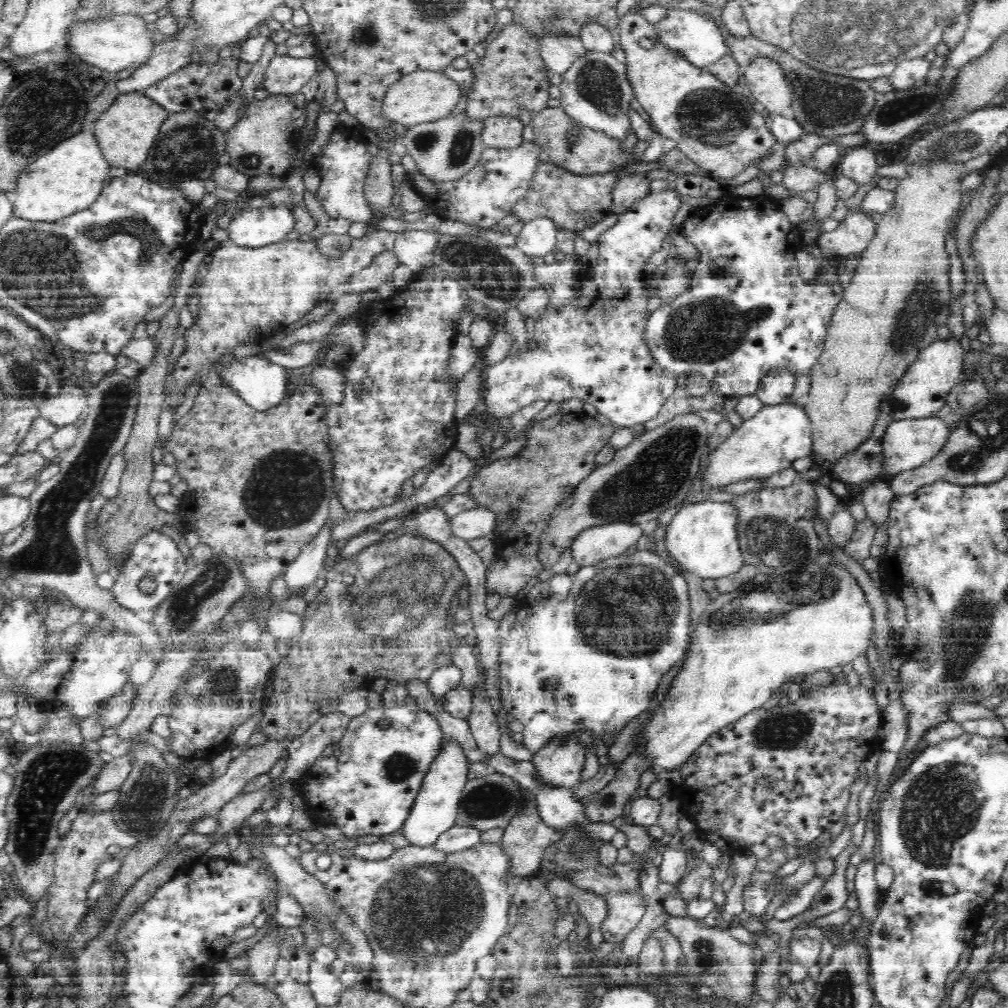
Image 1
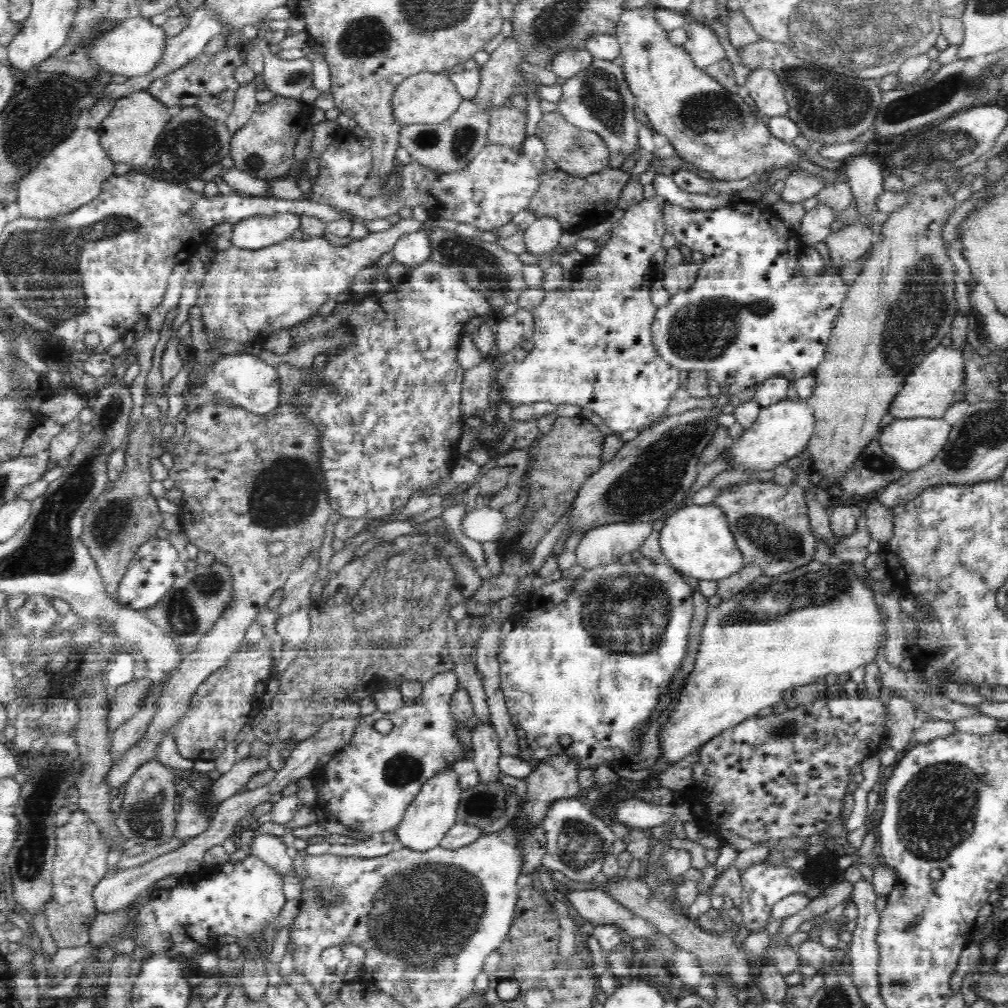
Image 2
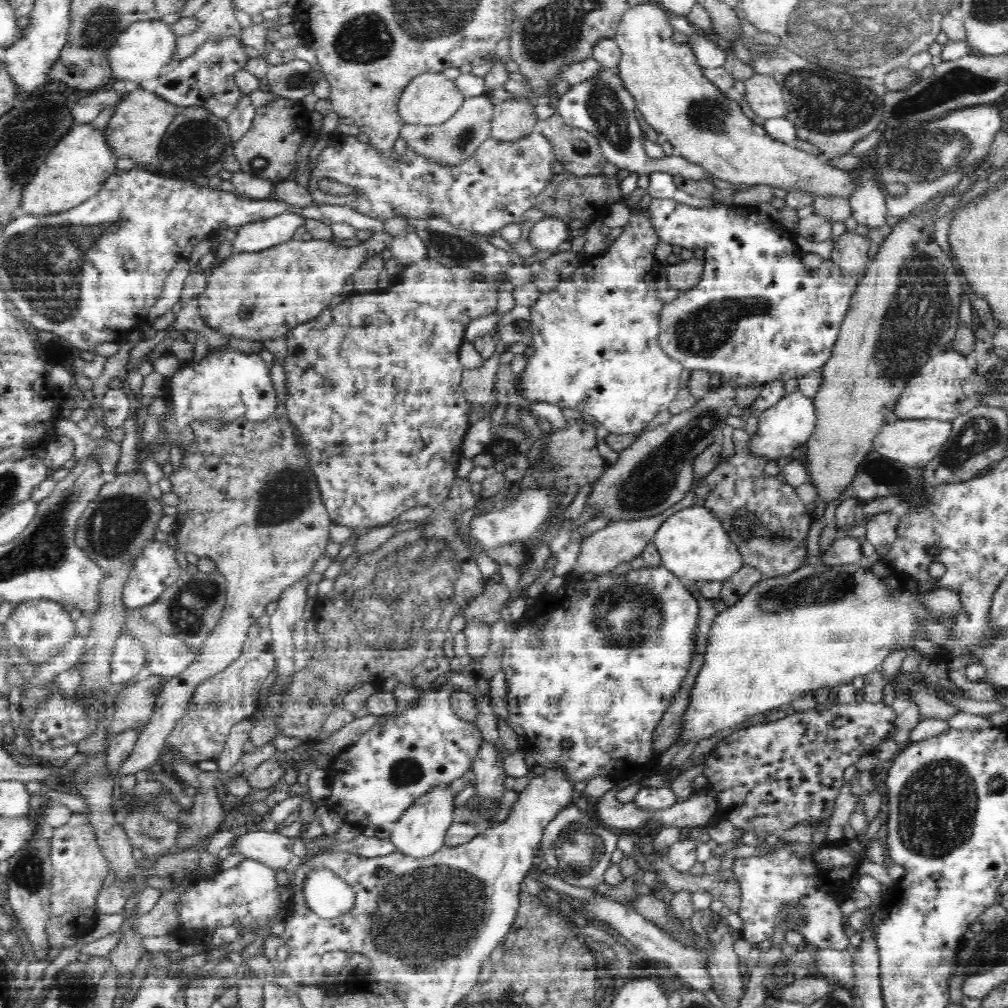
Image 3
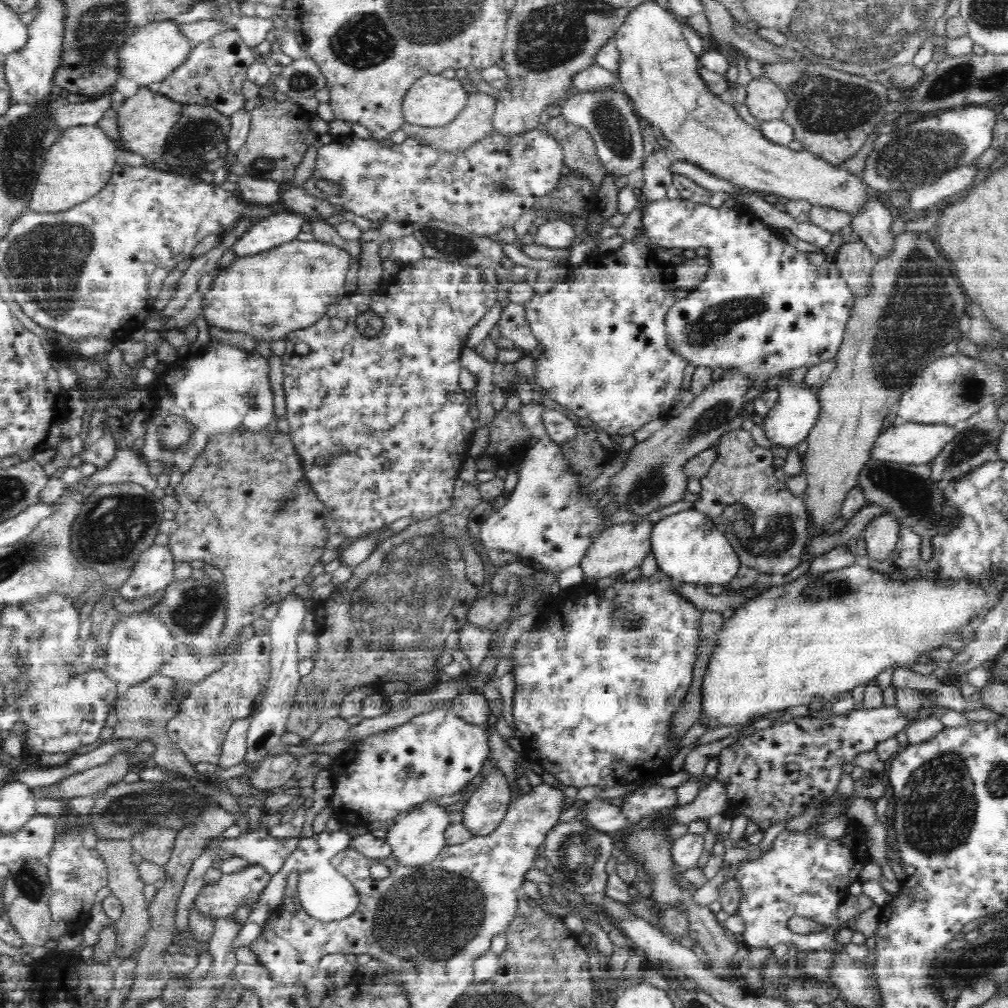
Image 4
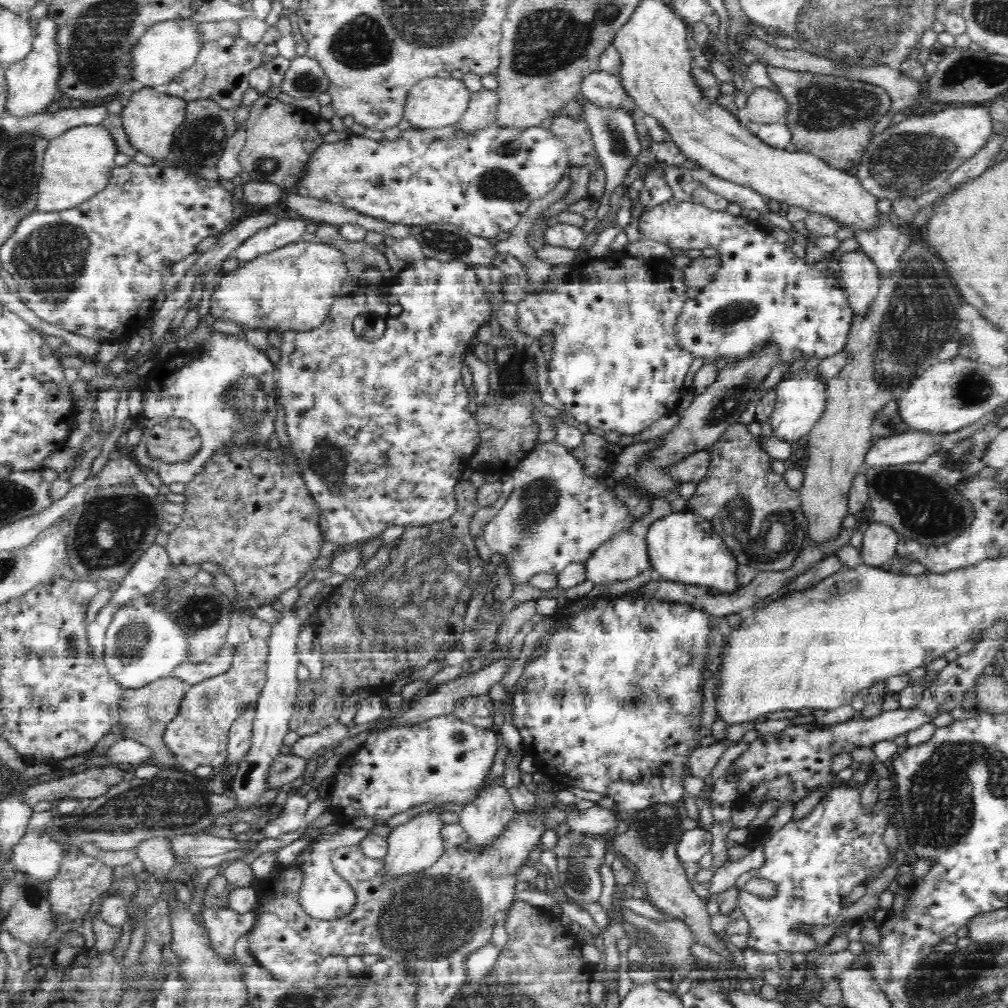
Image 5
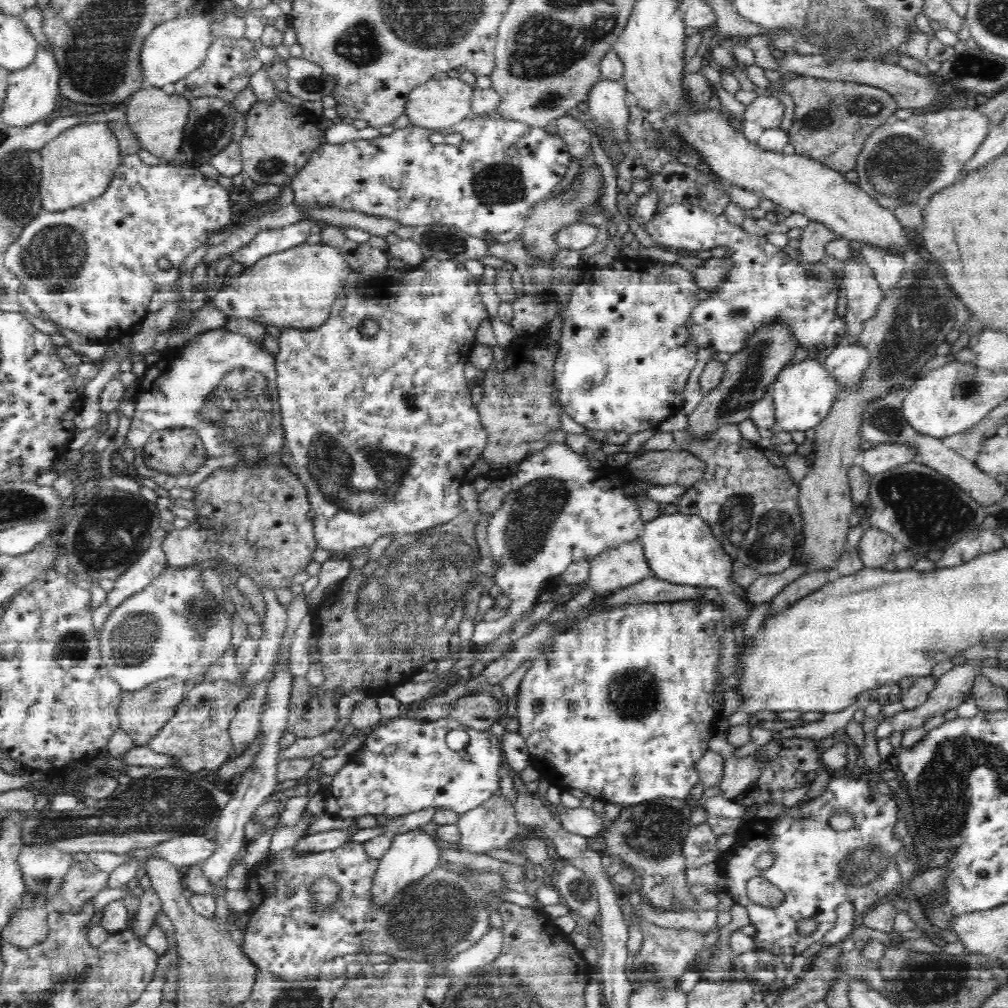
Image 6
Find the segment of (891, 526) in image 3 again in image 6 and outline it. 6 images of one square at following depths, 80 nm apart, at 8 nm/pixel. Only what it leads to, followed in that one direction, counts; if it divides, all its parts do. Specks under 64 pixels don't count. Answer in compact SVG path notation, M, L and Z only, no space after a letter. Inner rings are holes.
M870 527L858 544L858 556L866 568L882 568L890 557L905 550L892 535L876 527Z

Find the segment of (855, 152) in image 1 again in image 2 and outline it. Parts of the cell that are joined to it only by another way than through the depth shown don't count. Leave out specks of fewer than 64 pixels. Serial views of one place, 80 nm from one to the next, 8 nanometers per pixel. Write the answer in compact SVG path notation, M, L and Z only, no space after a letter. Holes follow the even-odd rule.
M855 155L848 159L846 165L851 193L858 214L874 214L878 212L876 202L884 192L884 170L878 161L868 155Z

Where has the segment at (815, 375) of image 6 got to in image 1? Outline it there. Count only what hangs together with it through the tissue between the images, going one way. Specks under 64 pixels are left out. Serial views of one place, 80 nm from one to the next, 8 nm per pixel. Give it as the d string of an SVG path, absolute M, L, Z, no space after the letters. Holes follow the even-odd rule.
M786 402L784 404L764 405L754 416L748 420L742 421L741 424L721 441L712 454L712 464L708 466L704 478L712 488L718 486L728 486L732 482L738 480L748 480L748 478L764 478L768 474L774 474L782 468L792 468L792 462L798 458L808 457L812 450L812 423L806 415L806 410L803 406L798 406L796 403Z

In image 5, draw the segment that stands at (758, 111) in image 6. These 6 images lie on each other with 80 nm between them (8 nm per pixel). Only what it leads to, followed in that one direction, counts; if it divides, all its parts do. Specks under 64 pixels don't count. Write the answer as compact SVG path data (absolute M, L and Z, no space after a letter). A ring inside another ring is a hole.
M752 87L745 105L746 114L752 123L775 124L783 121L790 103L770 87Z

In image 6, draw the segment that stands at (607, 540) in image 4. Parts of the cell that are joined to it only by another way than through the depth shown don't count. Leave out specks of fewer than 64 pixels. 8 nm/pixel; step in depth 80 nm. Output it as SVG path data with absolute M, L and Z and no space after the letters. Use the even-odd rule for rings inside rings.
M640 539L626 541L616 549L604 550L589 563L586 581L595 594L615 593L652 576Z

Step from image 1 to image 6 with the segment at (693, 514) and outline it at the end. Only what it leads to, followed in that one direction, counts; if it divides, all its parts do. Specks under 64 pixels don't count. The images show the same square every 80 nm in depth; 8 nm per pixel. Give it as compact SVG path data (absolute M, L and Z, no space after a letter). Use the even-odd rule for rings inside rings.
M681 513L660 515L645 524L640 540L652 576L674 584L717 588L720 599L724 604L728 603L728 612L725 615L727 624L732 628L735 621L746 622L751 616L755 605L746 599L746 591L734 579L734 560L724 553L720 541L714 537L712 529L702 518Z

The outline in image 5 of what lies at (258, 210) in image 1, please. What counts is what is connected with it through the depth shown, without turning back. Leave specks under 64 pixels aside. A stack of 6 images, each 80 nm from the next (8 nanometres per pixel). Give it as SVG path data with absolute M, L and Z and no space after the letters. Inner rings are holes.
M280 217L276 222L266 225L262 229L258 229L256 233L244 240L234 254L235 258L244 263L248 260L254 260L257 256L272 252L276 248L282 248L286 244L292 244L300 241L306 225L309 223L307 219L292 219Z

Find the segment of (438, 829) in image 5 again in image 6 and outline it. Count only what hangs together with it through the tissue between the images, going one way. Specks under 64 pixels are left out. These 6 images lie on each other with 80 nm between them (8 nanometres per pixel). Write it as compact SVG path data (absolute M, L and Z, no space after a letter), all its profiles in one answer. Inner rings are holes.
M410 830L410 832L394 836L392 846L379 859L378 869L375 870L371 886L371 900L374 900L376 905L389 904L402 889L412 882L416 883L418 880L422 880L424 876L428 876L428 873L438 867L438 862L440 862L438 858L440 858L440 848L425 831Z

